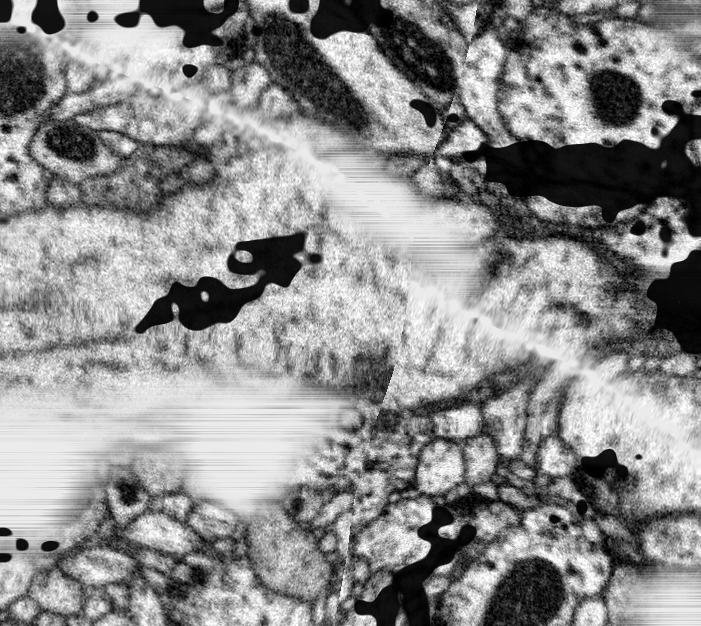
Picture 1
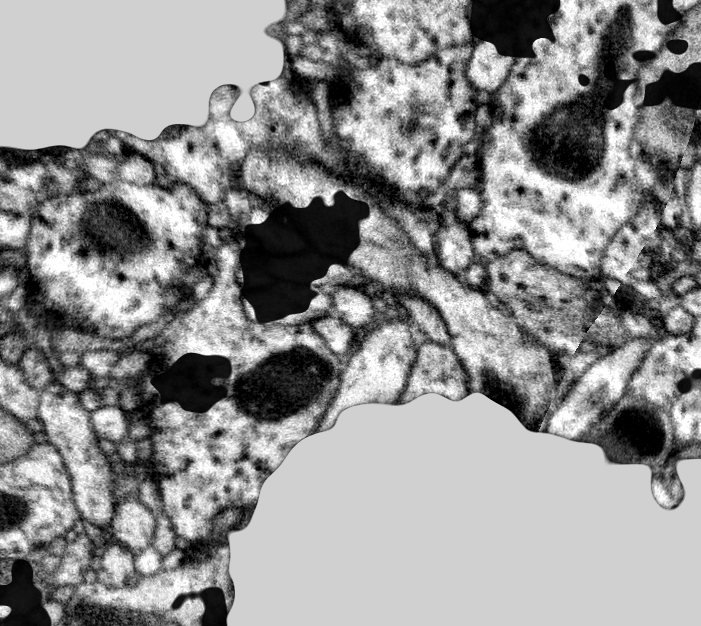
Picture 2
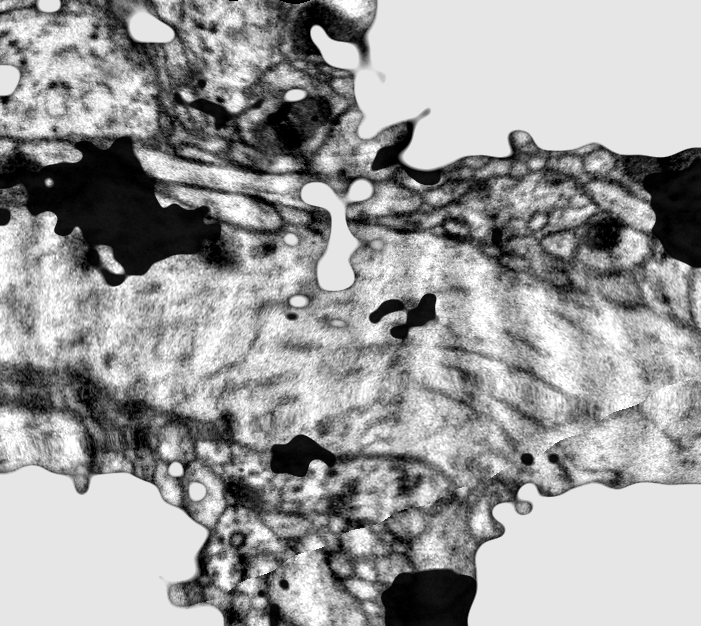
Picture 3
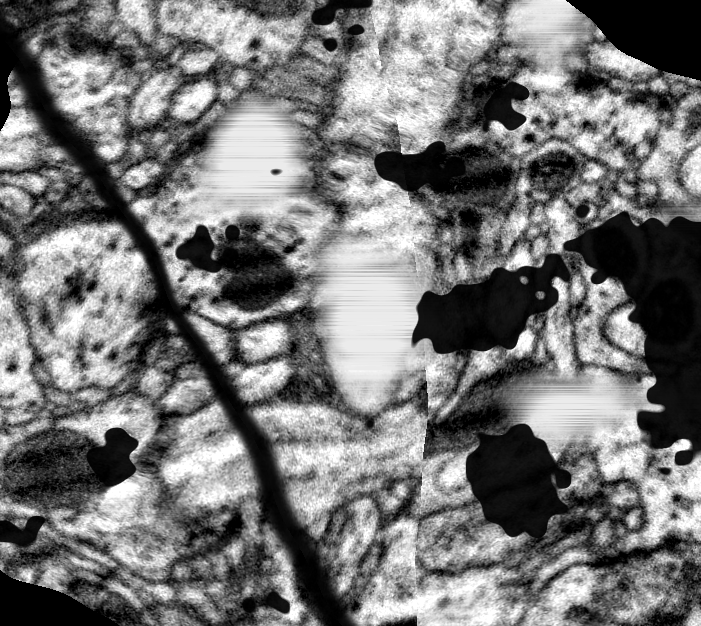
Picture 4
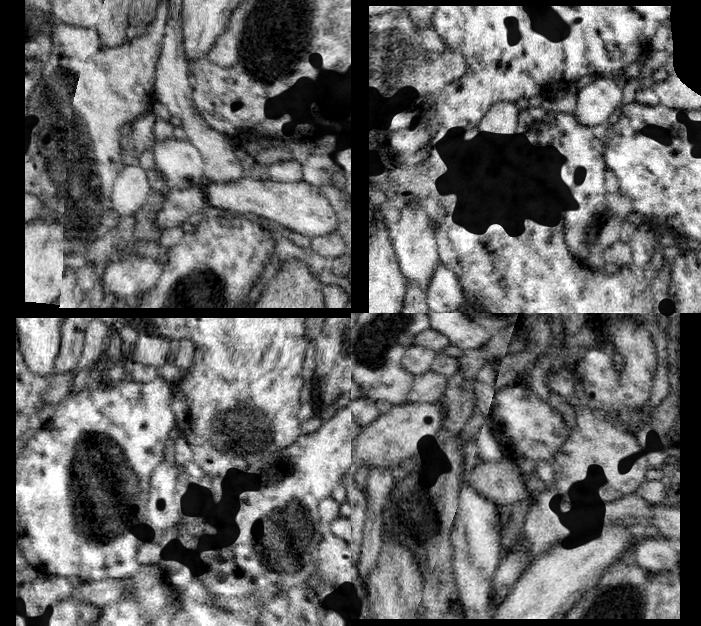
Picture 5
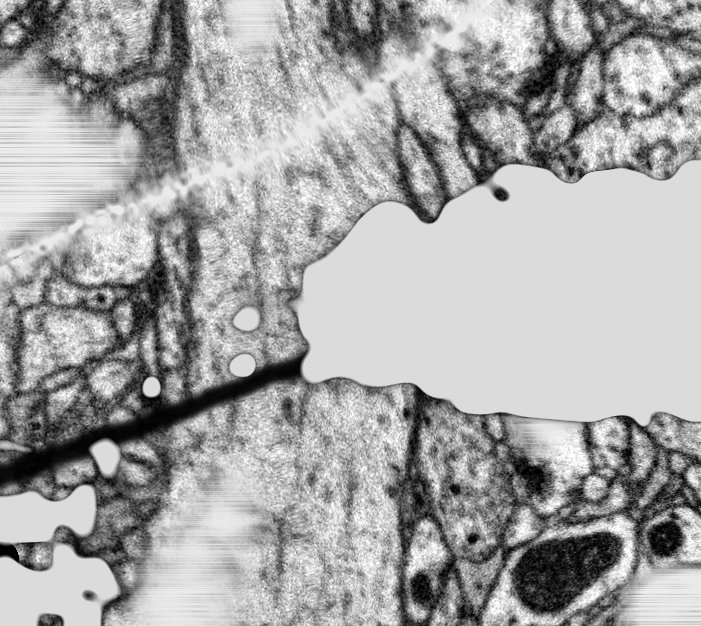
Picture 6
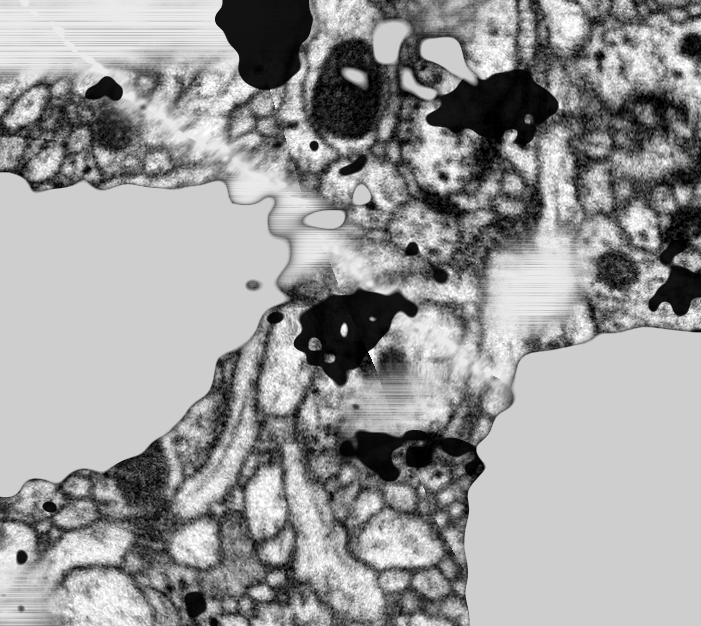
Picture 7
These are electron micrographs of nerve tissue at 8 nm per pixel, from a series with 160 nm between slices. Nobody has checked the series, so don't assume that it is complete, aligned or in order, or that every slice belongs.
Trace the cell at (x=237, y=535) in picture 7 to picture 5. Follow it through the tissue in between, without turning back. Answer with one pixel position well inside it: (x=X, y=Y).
(x=145, y=220)

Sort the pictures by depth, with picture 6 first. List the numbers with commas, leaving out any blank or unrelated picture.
6, 3, 1, 4, 2, 5, 7

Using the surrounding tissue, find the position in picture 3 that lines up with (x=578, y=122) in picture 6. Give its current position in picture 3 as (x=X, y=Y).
(x=180, y=60)

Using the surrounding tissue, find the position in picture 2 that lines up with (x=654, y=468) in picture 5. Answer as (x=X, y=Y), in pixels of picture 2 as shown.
(x=428, y=332)

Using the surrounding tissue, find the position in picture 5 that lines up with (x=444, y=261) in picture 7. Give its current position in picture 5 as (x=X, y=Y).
(x=629, y=490)

